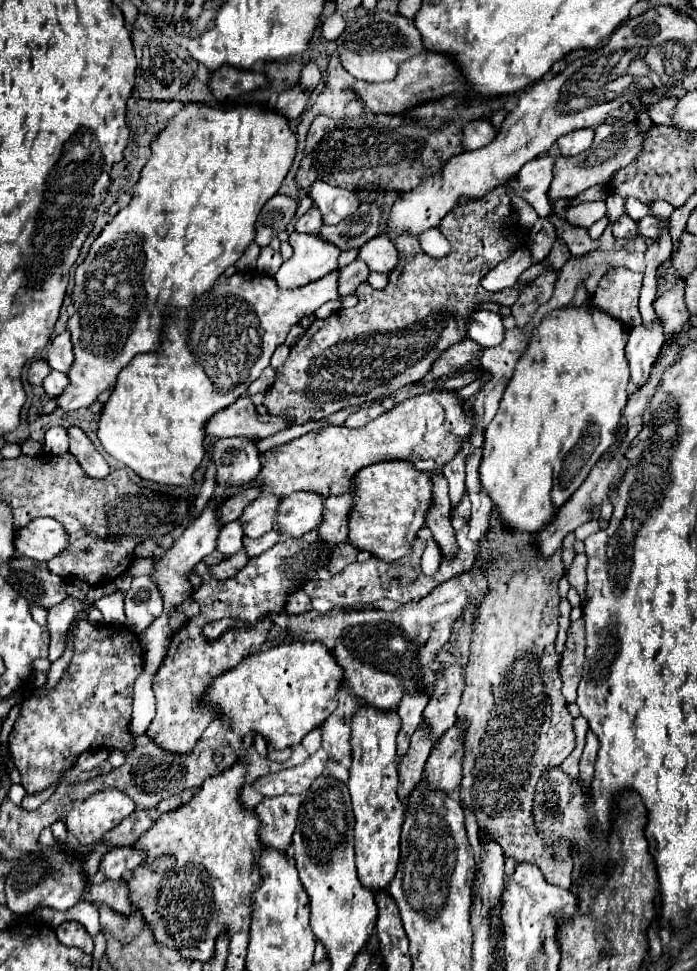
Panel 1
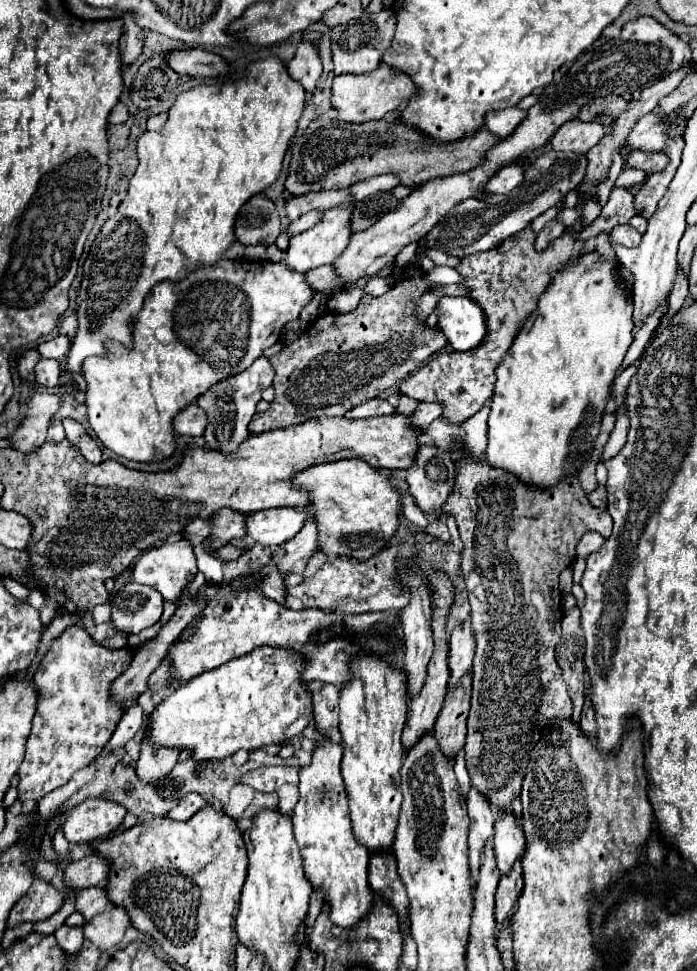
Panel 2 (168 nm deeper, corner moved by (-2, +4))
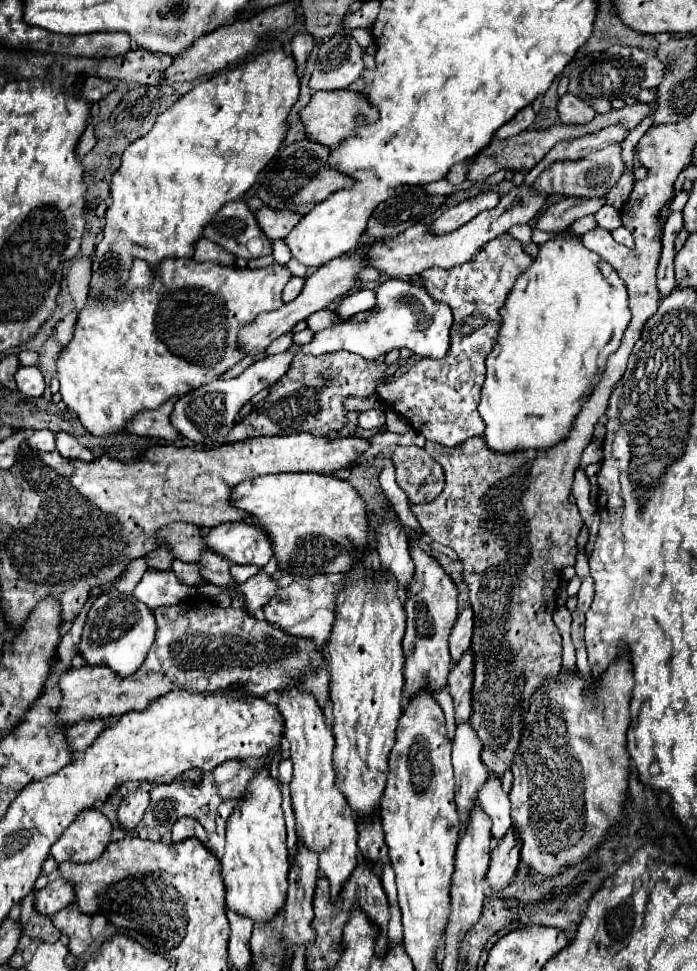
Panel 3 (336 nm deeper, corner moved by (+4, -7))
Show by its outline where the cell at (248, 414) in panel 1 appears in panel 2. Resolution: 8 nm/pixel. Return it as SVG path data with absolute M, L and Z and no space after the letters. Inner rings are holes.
M188 405L176 419L174 419L174 429L180 435L190 435L190 437L202 437L204 427L208 425L208 415L202 407L198 405Z

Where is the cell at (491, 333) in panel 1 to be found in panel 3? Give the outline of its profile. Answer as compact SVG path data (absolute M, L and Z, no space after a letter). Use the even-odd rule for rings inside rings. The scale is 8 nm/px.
M388 278L380 282L376 288L376 306L368 310L366 320L346 320L342 324L334 324L332 328L326 328L314 336L314 340L302 348L294 346L290 352L294 354L326 354L326 352L338 352L348 350L354 354L360 354L366 360L376 360L382 354L388 354L390 350L402 350L408 348L416 356L428 356L428 358L442 358L450 348L450 326L452 326L452 310L442 304L434 302L430 294L414 286L408 280L402 278Z

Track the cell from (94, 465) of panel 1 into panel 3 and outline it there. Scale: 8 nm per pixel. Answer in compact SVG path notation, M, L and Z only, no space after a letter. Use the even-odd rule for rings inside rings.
M66 432L56 434L56 450L66 458L80 458L80 460L86 460L86 462L94 460L92 452L86 446L82 446L74 436L70 436Z

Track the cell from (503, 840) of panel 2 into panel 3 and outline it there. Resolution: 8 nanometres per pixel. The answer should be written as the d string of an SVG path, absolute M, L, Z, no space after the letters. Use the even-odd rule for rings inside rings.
M490 774L486 778L486 784L478 790L478 804L492 818L492 840L496 842L512 826L510 800L508 800L508 794L502 790L498 776Z

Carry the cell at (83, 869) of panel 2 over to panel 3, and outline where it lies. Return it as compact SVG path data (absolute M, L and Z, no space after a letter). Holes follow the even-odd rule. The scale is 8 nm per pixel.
M64 878L52 880L46 888L38 890L34 896L34 908L38 914L52 916L58 910L70 906L74 902L74 886Z

